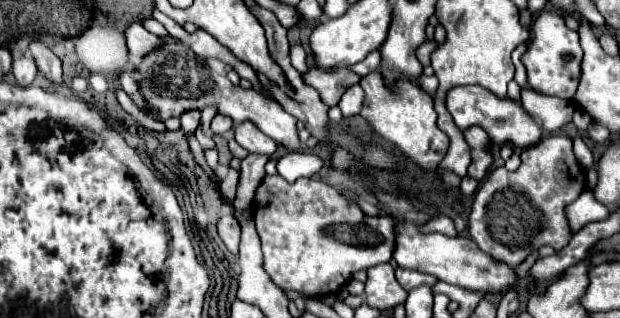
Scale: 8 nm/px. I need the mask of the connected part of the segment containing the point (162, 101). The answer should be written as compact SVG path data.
M179 40L165 42L165 46L159 46L151 54L147 54L135 72L143 76L139 80L139 90L147 102L143 112L153 120L165 122L167 118L181 116L189 110L203 110L207 106L213 106L219 114L231 116L235 122L253 122L257 128L263 130L263 134L267 134L269 138L273 138L289 150L299 148L295 128L297 120L291 114L287 114L275 100L263 98L253 88L249 88L249 92L243 92L241 86L233 86L227 80L227 76L211 70L197 54L193 54L189 46L185 46Z

